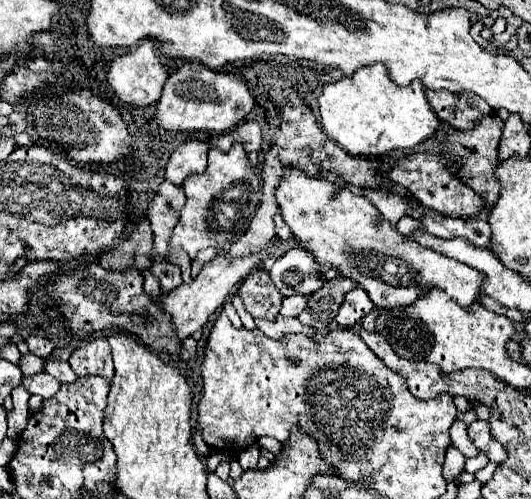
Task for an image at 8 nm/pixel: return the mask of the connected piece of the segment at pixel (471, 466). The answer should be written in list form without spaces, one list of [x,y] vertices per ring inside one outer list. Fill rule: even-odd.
[[[479,452],[475,458],[469,458],[469,460],[465,462],[465,472],[477,472],[477,470],[481,470],[487,462],[489,462],[487,454]]]

